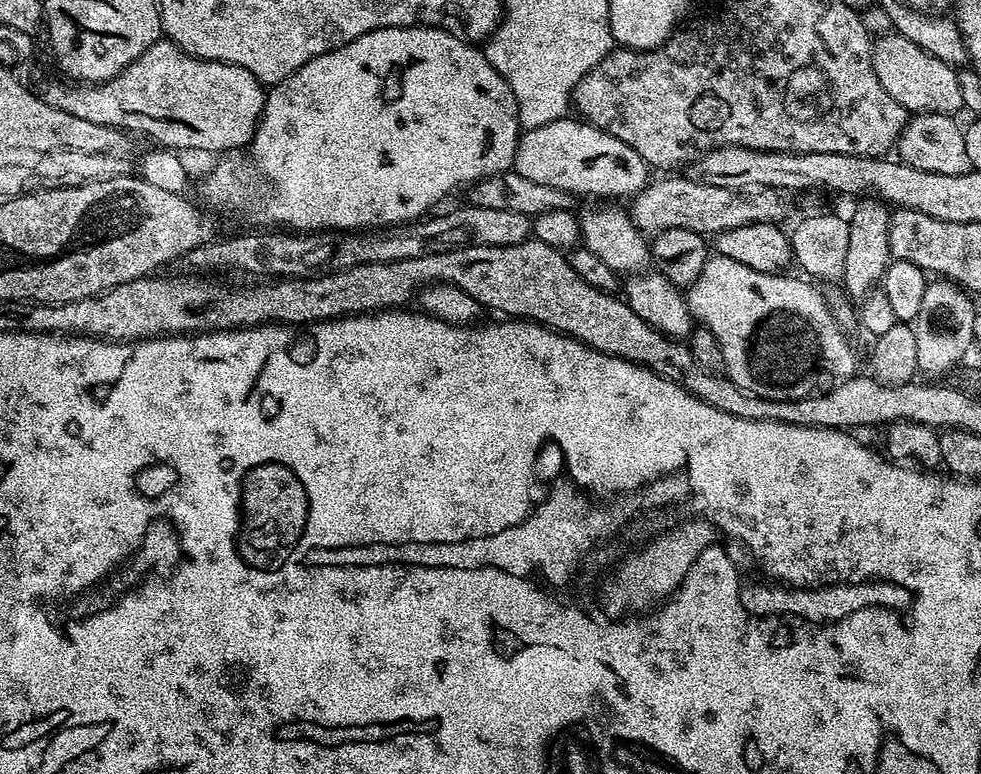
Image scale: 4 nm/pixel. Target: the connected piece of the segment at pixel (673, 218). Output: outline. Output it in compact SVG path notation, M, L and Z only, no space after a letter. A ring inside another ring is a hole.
M670 174L668 178L651 181L633 197L628 211L633 224L642 233L652 236L666 229L688 229L703 236L715 236L756 222L779 223L788 212L787 195L781 189L714 186L680 175Z

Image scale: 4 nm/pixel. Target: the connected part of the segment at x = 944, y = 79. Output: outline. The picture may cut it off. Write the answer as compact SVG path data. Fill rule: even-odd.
M894 30L889 31L889 36L875 41L872 61L874 74L878 74L878 82L882 82L886 94L890 94L890 98L894 98L894 102L898 102L909 114L937 112L951 116L964 108L957 69L934 58L934 54L926 54L926 50L922 50L922 46L914 46L910 38L902 38Z

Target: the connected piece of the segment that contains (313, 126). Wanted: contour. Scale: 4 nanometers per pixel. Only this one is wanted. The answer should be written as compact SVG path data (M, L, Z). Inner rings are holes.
M423 26L379 28L370 34L362 34L362 38L354 38L354 42L346 46L335 48L306 62L306 66L294 70L294 74L290 74L282 82L271 85L264 97L264 109L256 132L246 149L249 164L244 161L245 153L240 150L217 159L220 161L209 170L208 177L200 184L201 198L199 199L217 213L241 212L256 223L253 225L279 226L281 229L291 230L297 234L325 230L355 232L395 228L398 224L411 224L427 217L435 209L432 207L439 200L446 199L455 188L462 187L463 189L488 176L509 171L515 162L515 152L521 135L520 115L514 98L514 90L510 90L506 78L502 78L502 74L498 74L498 70L490 66L483 51L475 43L466 41L446 31L445 28Z

